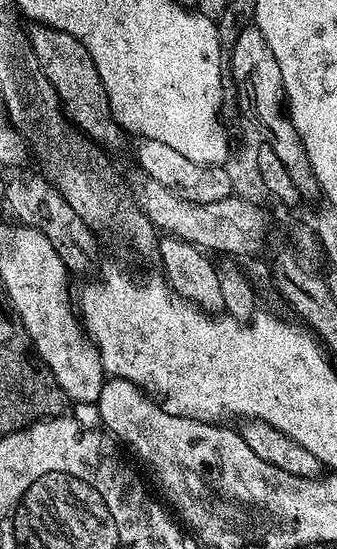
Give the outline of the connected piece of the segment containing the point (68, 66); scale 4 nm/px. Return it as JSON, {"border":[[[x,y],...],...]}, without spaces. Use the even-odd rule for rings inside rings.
{"border":[[[33,24],[31,28],[27,30],[28,41],[40,64],[40,72],[58,95],[64,116],[93,142],[101,141],[108,149],[122,148],[126,133],[112,118],[106,87],[102,83],[102,75],[98,75],[98,67],[94,67],[94,59],[90,59],[90,51],[86,51],[74,35],[66,35],[66,31],[52,29],[49,25]]]}

